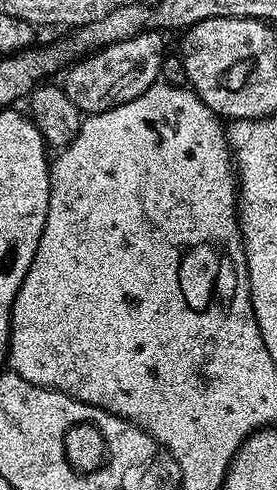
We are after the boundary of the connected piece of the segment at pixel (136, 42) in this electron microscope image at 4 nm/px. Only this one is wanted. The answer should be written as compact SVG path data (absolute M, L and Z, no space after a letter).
M146 29L135 37L112 43L90 52L67 70L63 86L68 97L84 114L105 112L141 96L158 82L165 53L165 39L160 30Z

